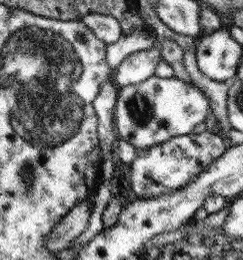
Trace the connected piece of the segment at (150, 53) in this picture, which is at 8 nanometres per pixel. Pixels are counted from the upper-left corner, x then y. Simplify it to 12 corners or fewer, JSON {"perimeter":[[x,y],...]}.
{"perimeter":[[157,44],[125,57],[112,71],[121,88],[152,76]]}

